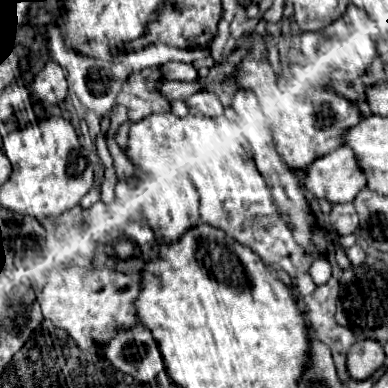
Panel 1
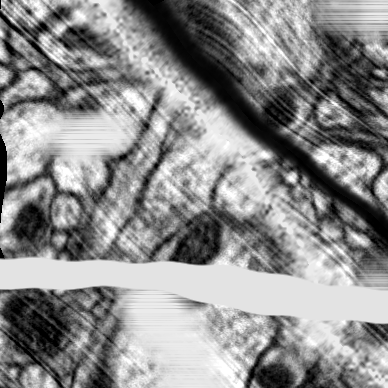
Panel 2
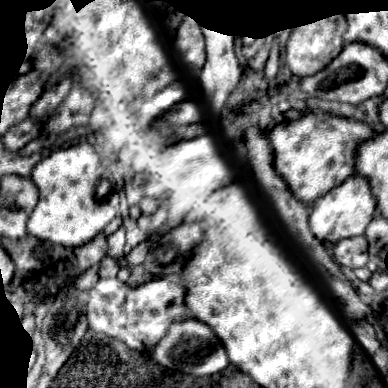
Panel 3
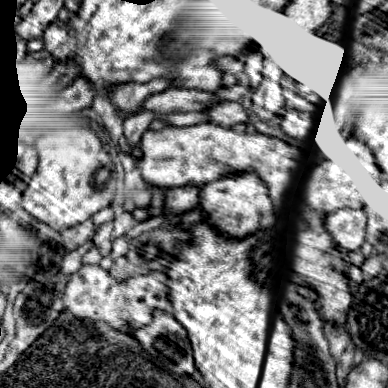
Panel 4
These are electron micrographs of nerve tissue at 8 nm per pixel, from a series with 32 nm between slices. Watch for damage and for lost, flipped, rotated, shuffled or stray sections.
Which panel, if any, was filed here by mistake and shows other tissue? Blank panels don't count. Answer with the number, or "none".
none

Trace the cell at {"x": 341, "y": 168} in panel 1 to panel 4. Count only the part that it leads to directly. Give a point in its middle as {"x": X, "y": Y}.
{"x": 339, "y": 182}

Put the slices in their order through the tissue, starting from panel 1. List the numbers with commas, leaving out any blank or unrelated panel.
1, 2, 3, 4

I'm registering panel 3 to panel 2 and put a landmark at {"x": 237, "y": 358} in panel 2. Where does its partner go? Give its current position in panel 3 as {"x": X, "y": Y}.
{"x": 237, "y": 326}

